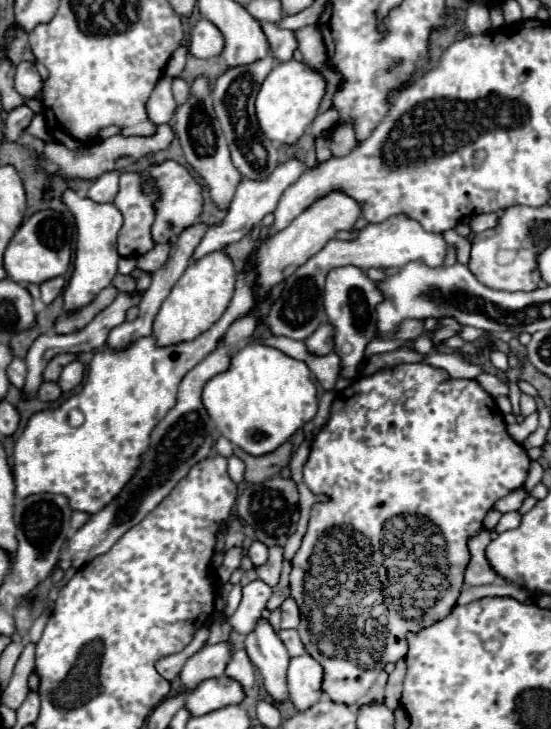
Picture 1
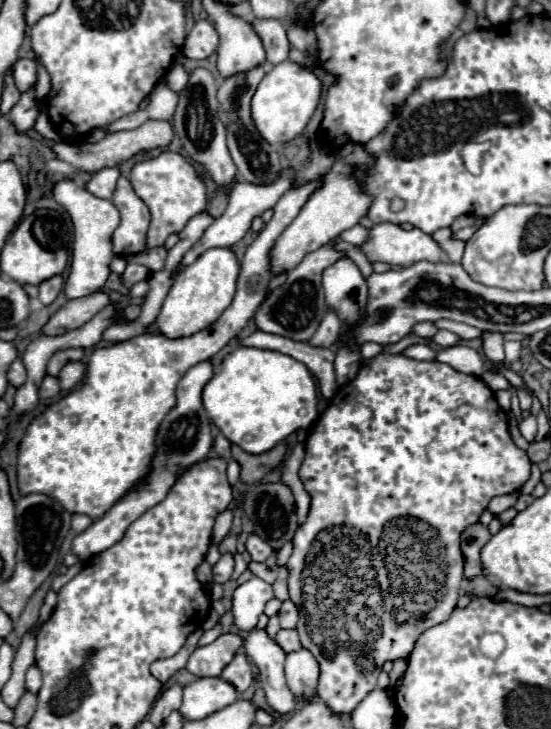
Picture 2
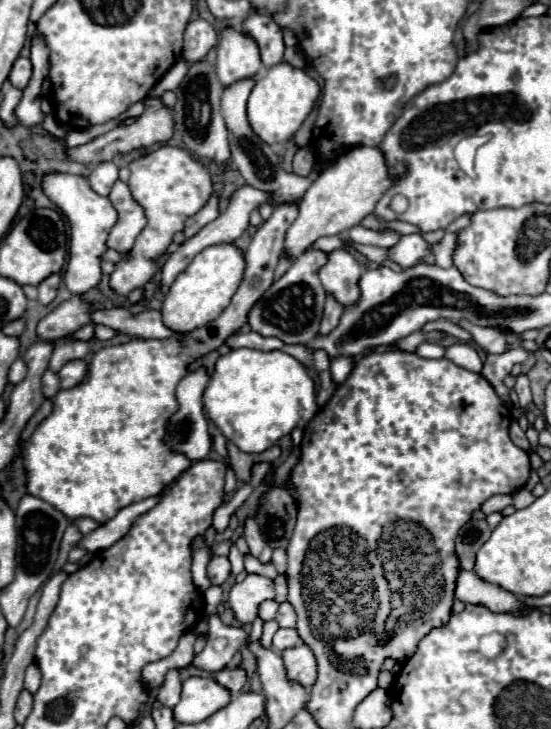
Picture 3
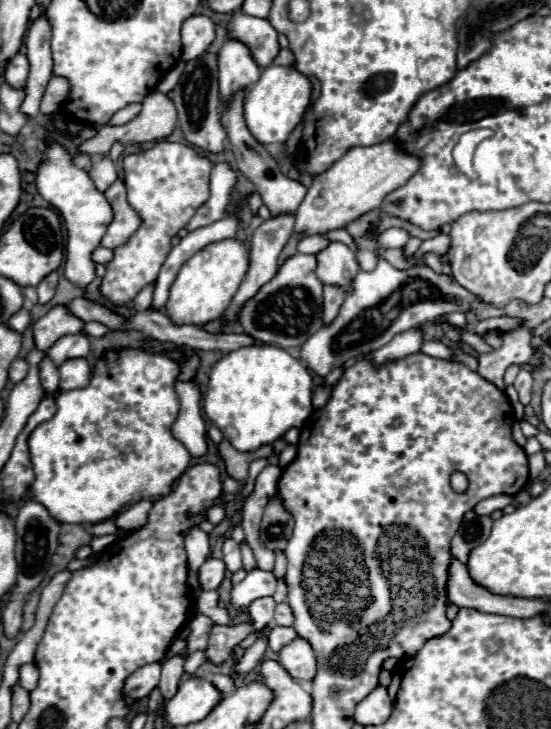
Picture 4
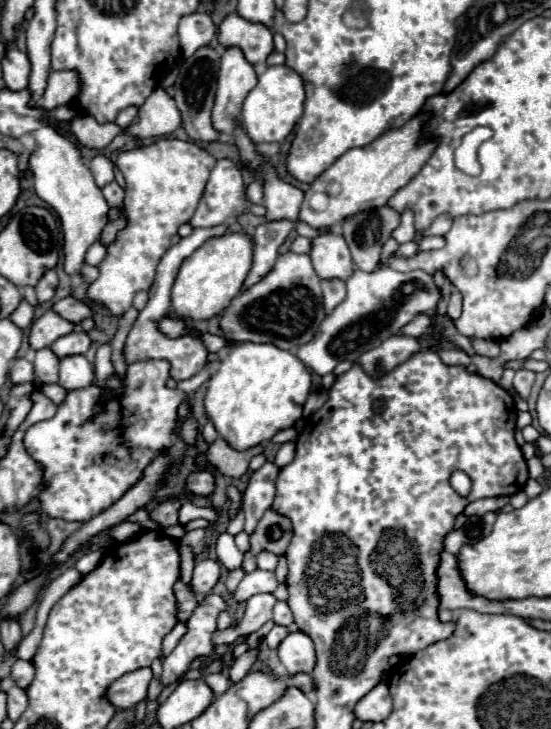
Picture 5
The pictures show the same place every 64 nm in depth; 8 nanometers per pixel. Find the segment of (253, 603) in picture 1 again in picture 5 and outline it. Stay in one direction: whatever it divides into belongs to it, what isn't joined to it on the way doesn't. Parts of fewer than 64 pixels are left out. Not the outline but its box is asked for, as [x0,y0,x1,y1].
[234,568,278,602]

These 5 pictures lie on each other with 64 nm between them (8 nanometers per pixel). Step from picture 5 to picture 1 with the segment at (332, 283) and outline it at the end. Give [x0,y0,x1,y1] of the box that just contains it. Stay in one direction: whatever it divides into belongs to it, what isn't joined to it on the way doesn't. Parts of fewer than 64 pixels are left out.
[304,324,334,356]

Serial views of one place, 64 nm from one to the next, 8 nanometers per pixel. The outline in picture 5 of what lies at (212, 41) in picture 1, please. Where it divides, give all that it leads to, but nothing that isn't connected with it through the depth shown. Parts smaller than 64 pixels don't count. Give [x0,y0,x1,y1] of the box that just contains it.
[178,12,216,58]

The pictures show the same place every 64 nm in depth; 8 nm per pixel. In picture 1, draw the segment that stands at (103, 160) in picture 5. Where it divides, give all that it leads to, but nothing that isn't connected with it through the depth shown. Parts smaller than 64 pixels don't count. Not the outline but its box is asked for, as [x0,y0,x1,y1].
[88,172,120,204]

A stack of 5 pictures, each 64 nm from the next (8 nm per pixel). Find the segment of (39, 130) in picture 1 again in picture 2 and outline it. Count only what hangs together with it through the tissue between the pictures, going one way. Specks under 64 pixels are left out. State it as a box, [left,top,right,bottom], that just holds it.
[34,112,62,142]

